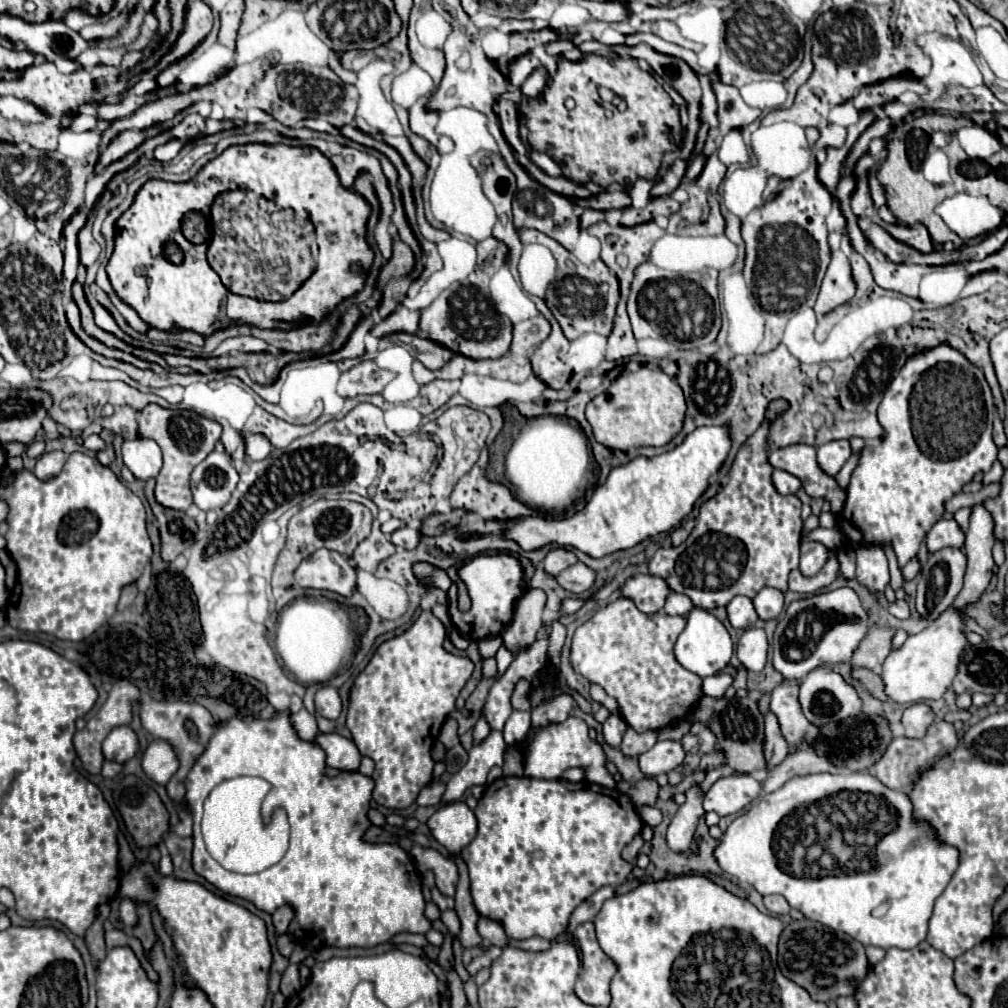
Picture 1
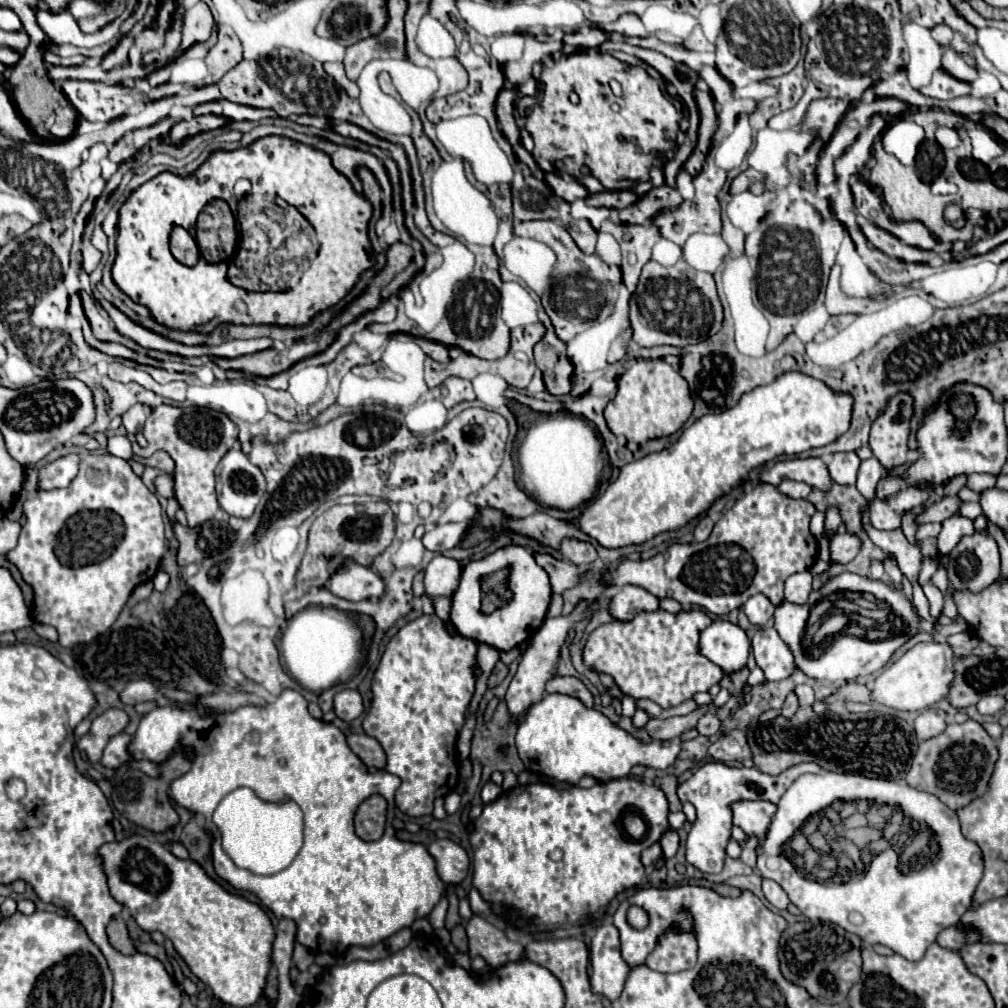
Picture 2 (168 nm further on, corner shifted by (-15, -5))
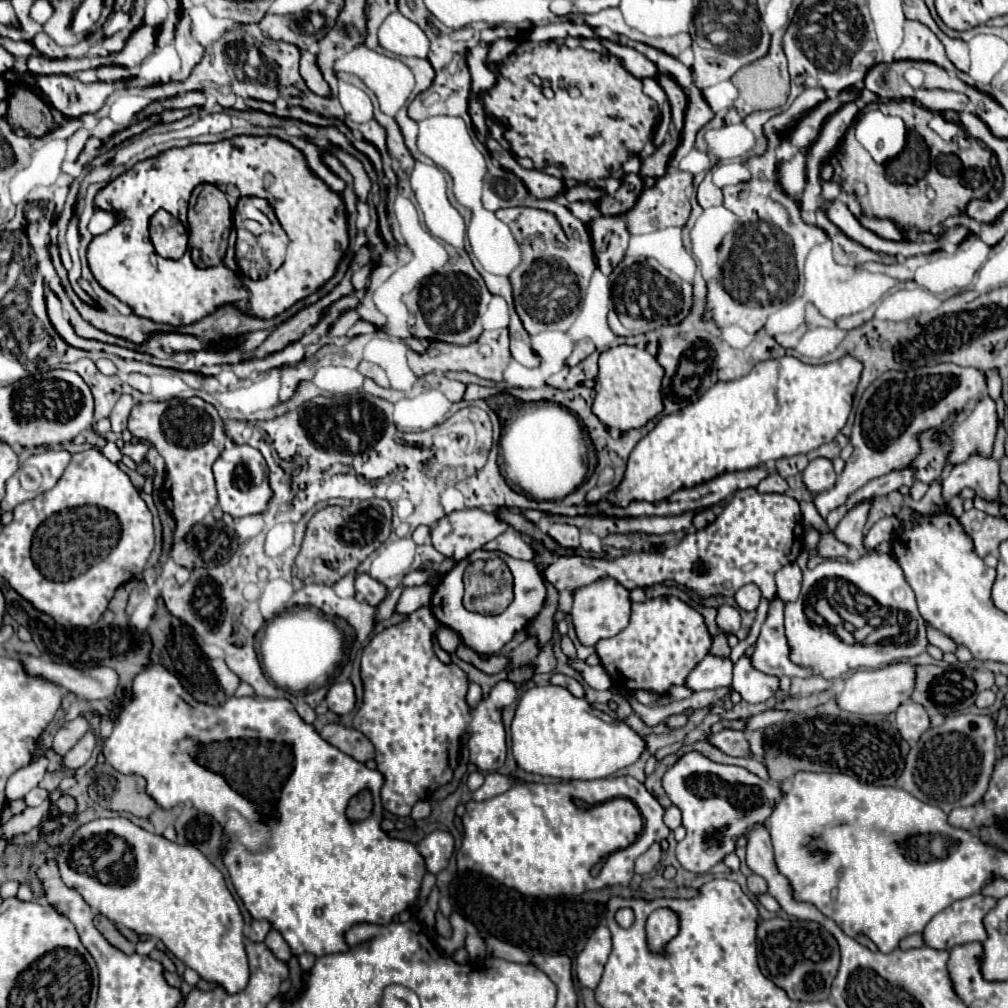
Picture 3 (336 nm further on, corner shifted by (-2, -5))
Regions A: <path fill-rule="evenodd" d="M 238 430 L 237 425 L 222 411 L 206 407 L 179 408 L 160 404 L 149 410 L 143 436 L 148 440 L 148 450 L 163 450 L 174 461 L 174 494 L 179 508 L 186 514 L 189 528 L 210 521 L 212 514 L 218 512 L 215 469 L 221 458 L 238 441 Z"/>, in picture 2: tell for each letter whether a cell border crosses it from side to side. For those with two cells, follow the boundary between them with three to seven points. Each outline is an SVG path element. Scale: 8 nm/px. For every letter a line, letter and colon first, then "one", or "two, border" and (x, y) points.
A: one

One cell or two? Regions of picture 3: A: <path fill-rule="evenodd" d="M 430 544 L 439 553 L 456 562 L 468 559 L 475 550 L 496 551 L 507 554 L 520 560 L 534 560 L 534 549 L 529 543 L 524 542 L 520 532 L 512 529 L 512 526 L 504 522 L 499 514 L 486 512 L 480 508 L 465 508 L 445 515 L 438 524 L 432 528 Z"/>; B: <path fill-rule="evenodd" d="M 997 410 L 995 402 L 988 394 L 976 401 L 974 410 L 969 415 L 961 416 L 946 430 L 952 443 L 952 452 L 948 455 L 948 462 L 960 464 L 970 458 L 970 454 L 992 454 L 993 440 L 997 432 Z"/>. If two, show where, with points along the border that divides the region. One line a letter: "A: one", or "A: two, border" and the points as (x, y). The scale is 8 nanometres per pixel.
A: two, border (511, 529), (506, 529), (499, 533), (493, 539), (487, 541), (482, 548)
B: one

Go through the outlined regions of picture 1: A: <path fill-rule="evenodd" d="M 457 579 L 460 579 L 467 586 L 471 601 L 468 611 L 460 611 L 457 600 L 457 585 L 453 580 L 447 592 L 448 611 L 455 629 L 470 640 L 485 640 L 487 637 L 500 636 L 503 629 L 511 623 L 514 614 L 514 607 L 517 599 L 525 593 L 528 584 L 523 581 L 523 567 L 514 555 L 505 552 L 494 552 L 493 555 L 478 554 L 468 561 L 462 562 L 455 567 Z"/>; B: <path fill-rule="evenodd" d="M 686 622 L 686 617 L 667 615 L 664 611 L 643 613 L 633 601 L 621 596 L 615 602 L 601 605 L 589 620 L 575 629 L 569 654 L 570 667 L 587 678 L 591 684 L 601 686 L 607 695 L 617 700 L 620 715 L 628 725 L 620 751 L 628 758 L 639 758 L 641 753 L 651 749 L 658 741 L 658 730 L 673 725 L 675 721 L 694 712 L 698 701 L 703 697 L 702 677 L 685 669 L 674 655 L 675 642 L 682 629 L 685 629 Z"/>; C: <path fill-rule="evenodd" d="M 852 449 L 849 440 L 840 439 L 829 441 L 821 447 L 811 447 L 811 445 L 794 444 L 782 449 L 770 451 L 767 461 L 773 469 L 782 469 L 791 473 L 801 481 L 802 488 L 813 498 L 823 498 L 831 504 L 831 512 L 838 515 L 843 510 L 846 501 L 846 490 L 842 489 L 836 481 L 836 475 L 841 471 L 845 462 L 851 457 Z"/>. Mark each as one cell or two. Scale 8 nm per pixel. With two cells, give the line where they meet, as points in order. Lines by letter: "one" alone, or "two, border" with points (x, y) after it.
A: one
B: two, border (628, 727), (630, 726), (638, 732), (649, 729), (657, 730)
C: two, border (816, 448), (816, 463), (830, 476), (835, 478)

